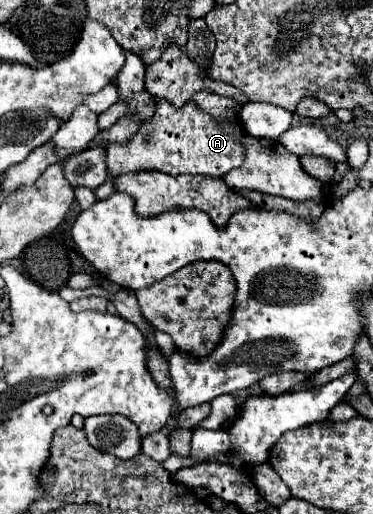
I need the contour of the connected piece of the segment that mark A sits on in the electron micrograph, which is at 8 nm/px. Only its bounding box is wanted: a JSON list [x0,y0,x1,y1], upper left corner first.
[106,97,246,177]

